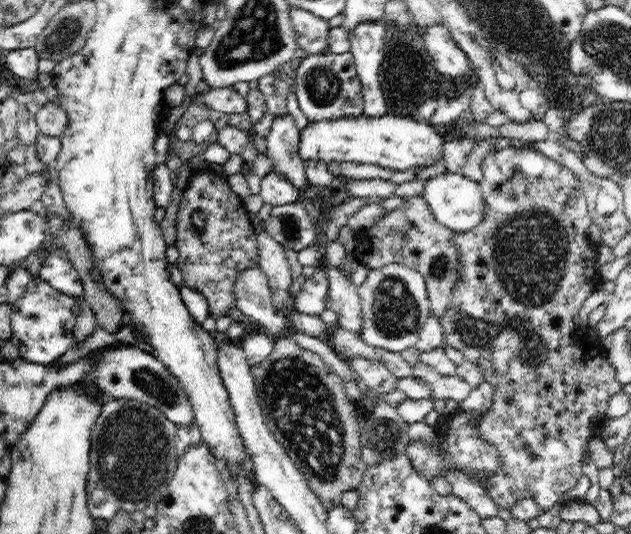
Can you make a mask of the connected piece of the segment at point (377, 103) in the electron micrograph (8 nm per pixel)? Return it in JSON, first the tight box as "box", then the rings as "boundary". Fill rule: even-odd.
{"box":[350,21,387,115],"boundary":[[[380,21],[358,22],[350,32],[350,53],[362,88],[362,114],[385,115],[387,106],[379,86],[379,66],[385,54],[385,26]]]}

